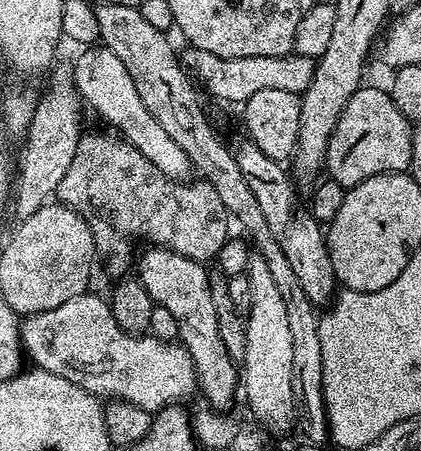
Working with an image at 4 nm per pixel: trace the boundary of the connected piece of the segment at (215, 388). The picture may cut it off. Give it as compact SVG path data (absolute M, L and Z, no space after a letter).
M146 246L142 253L136 256L136 276L142 281L144 290L154 299L155 305L162 305L172 314L178 327L178 337L182 347L188 350L188 354L194 363L194 369L198 375L197 391L207 400L209 407L214 410L229 409L234 395L240 392L240 368L236 361L230 357L228 350L224 350L224 341L220 338L220 322L216 314L216 306L212 303L212 290L210 289L210 272L207 265L201 260L184 258L184 254L176 254L167 248Z

